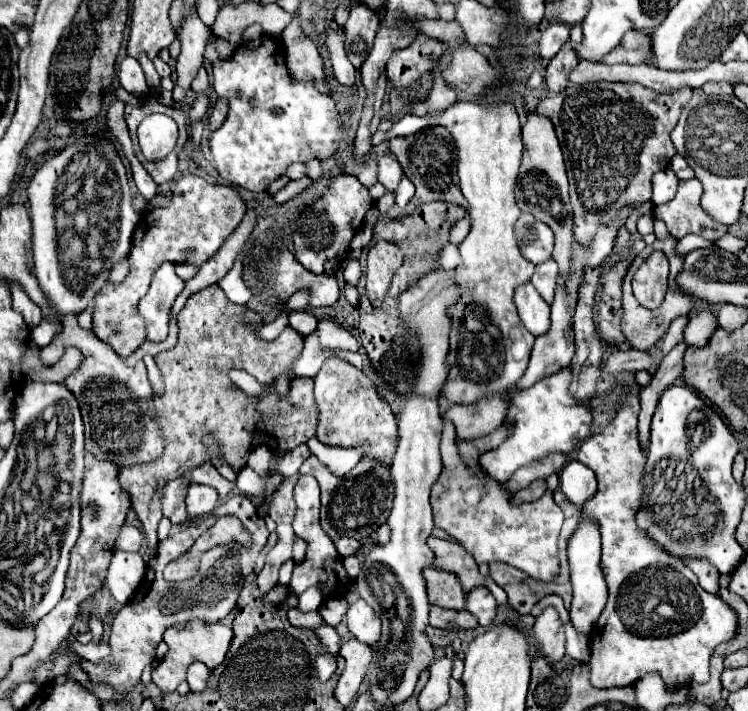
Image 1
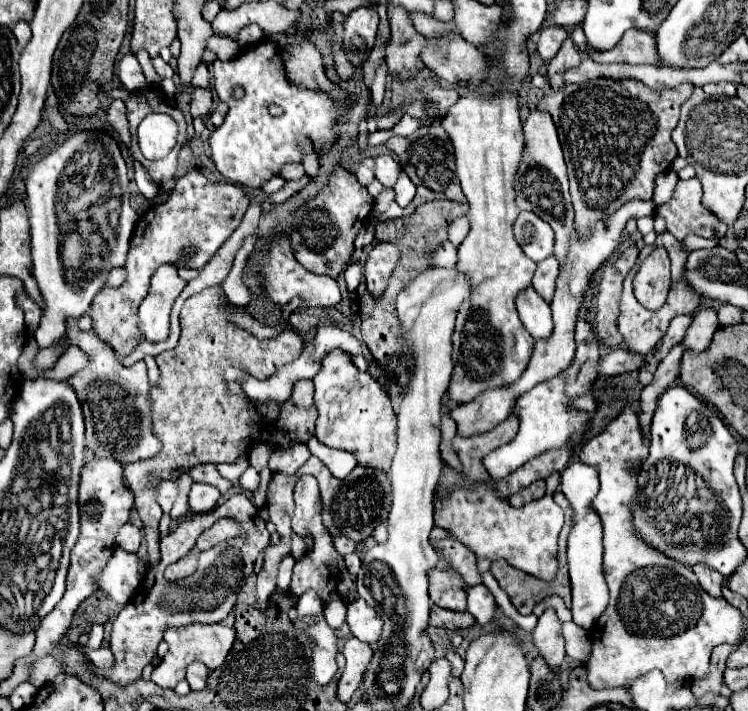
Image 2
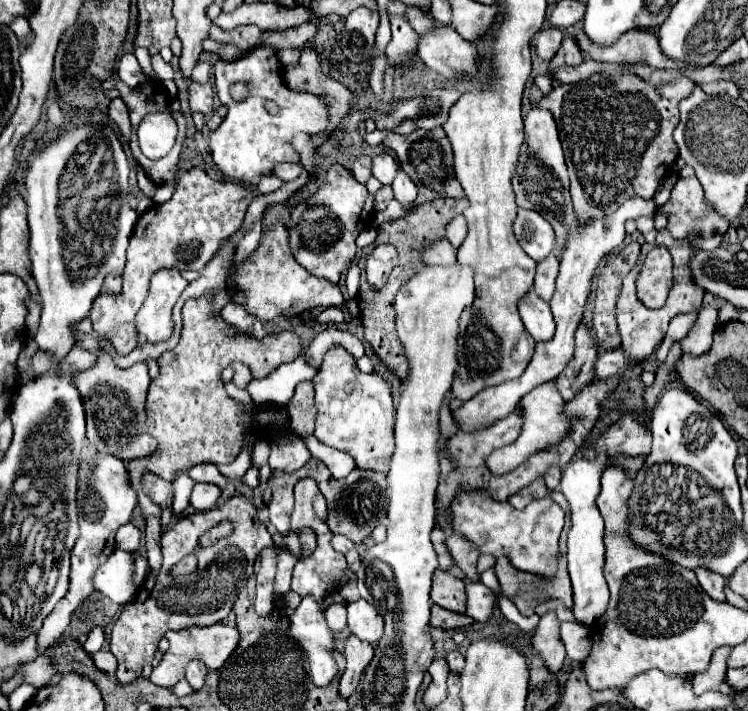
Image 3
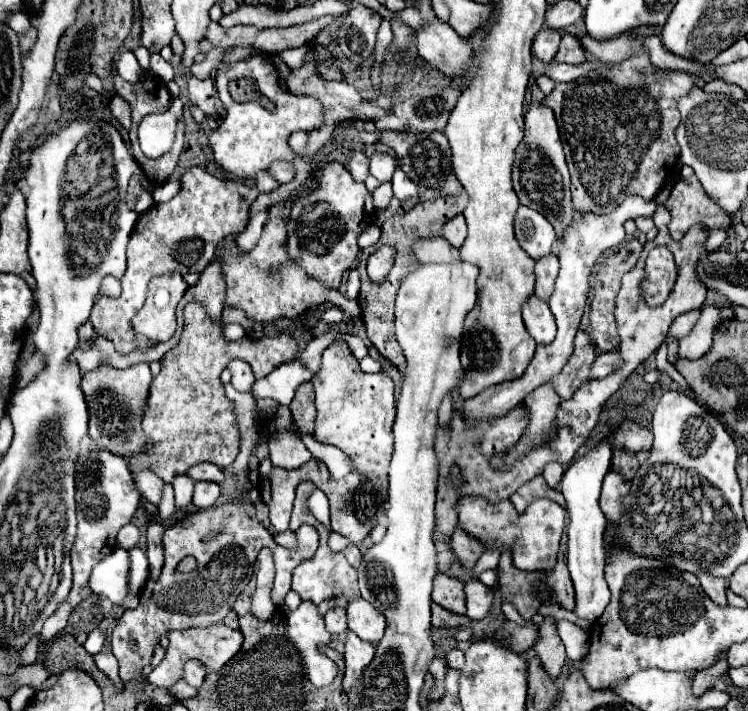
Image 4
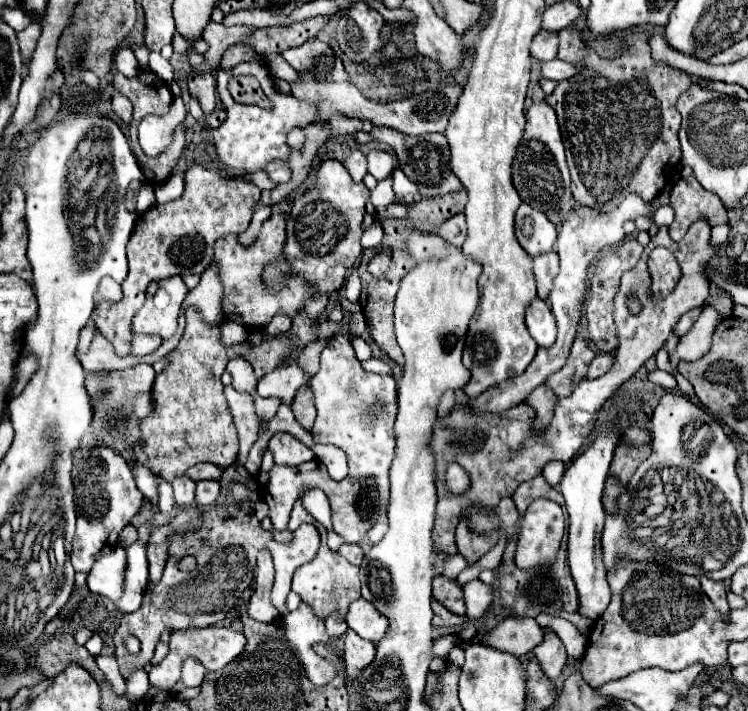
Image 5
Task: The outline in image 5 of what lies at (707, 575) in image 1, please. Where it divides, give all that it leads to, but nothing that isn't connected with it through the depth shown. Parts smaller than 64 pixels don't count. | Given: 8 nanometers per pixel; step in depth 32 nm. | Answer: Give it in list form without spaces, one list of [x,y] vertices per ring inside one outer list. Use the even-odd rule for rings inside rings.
[[[708,576],[700,578],[702,590],[706,592],[706,596],[712,600],[712,604],[720,610],[720,612],[728,612],[728,602],[726,602],[726,586],[722,580],[712,580]]]

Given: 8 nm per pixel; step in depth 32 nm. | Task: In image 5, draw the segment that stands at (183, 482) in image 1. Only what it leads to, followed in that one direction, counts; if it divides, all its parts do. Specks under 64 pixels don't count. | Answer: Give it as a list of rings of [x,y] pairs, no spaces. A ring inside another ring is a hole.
[[[152,472],[136,476],[136,484],[138,484],[138,490],[144,494],[146,500],[158,502],[158,480]]]

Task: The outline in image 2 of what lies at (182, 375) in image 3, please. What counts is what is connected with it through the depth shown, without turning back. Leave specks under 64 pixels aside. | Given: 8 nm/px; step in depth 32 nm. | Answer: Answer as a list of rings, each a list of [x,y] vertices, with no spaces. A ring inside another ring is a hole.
[[[212,286],[196,296],[190,296],[180,312],[182,330],[176,348],[162,352],[156,358],[160,368],[160,388],[152,388],[148,398],[152,408],[154,432],[164,448],[156,458],[134,462],[124,468],[124,486],[132,490],[134,508],[144,522],[150,564],[156,564],[160,560],[158,522],[162,518],[162,510],[160,504],[152,498],[154,482],[176,480],[190,468],[206,462],[238,462],[238,458],[248,454],[250,442],[262,440],[262,416],[268,416],[264,418],[264,422],[272,428],[272,434],[278,434],[280,440],[276,442],[276,446],[280,448],[308,442],[314,436],[318,410],[314,406],[312,380],[298,380],[292,388],[292,396],[284,402],[266,400],[256,404],[244,396],[230,394],[228,382],[224,378],[224,368],[246,368],[248,374],[252,374],[254,378],[268,380],[282,366],[294,362],[302,352],[302,338],[294,330],[286,328],[278,338],[258,340],[254,334],[228,320],[230,306],[232,304],[226,300],[220,286]]]

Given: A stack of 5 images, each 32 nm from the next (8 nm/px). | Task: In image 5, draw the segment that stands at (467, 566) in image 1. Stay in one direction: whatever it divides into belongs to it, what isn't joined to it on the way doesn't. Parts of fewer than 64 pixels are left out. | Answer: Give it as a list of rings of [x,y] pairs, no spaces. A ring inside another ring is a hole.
[[[460,522],[456,528],[456,546],[458,546],[458,554],[468,562],[474,564],[482,554],[488,552],[488,546],[494,546],[498,540],[498,536],[486,536],[486,534],[476,534],[468,528],[468,524]]]

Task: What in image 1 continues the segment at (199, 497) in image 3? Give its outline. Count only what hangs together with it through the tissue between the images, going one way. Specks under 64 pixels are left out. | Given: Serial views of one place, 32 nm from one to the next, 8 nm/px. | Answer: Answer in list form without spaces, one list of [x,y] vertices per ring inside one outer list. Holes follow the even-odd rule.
[[[192,484],[188,490],[188,498],[186,498],[188,520],[210,516],[216,508],[216,502],[218,502],[218,492],[214,488]]]

